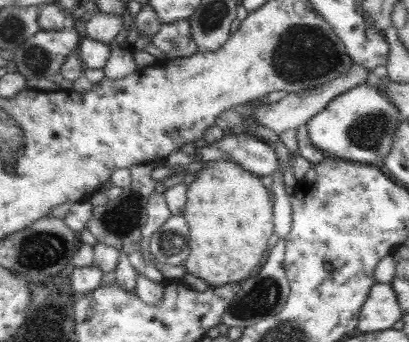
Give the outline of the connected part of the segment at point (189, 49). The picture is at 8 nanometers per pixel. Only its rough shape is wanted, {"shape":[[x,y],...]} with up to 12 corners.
{"shape":[[187,18],[162,24],[151,40],[168,58],[197,50]]}

